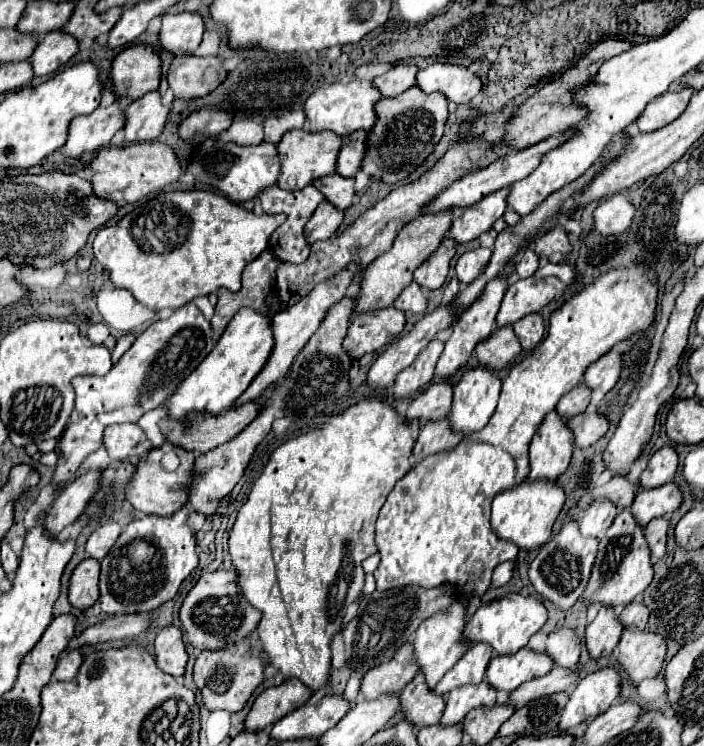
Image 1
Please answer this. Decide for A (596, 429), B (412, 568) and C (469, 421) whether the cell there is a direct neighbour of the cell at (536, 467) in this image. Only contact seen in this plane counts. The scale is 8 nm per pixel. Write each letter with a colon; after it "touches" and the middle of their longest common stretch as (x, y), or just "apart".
A: touches (571, 430)
B: touches (531, 441)
C: apart

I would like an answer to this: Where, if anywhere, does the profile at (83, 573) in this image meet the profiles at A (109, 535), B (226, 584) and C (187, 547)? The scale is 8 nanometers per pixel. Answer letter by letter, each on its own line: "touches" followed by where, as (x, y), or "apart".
A: touches (93, 558)
B: apart
C: touches (98, 581)

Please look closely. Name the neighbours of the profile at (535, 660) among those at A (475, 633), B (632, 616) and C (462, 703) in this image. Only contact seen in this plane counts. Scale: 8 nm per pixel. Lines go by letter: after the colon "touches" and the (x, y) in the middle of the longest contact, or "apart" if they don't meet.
A: touches (510, 653)
B: apart
C: touches (491, 684)

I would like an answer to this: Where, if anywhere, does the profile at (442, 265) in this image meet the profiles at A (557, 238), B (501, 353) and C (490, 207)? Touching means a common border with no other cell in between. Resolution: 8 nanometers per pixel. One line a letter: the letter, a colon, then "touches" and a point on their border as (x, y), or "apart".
A: apart
B: apart
C: touches (451, 239)

